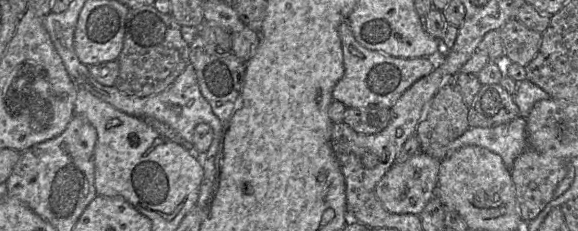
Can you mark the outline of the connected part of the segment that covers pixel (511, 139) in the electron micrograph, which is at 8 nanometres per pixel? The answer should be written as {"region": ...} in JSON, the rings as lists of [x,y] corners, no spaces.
{"region":[[[521,116],[496,127],[469,127],[446,146],[432,144],[420,151],[438,160],[449,157],[465,146],[480,146],[499,155],[511,171],[515,159],[527,148],[526,120]]]}

